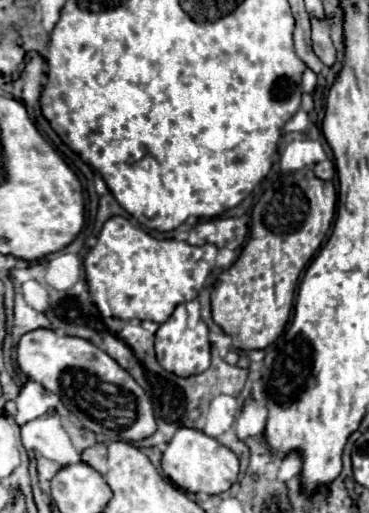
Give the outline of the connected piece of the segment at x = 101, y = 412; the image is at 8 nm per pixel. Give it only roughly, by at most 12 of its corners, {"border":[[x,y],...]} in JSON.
{"border":[[50,329],[18,367],[112,439],[156,431],[152,403],[110,355]]}

